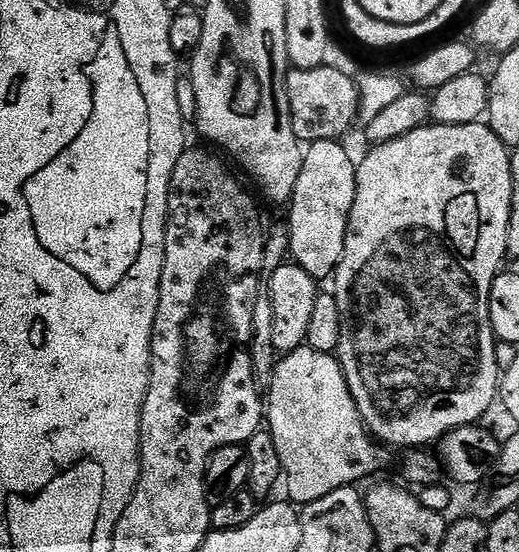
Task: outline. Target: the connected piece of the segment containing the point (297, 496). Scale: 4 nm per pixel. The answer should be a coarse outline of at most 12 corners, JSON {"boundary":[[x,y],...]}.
{"boundary":[[335,354],[275,364],[268,431],[305,507],[380,472]]}

